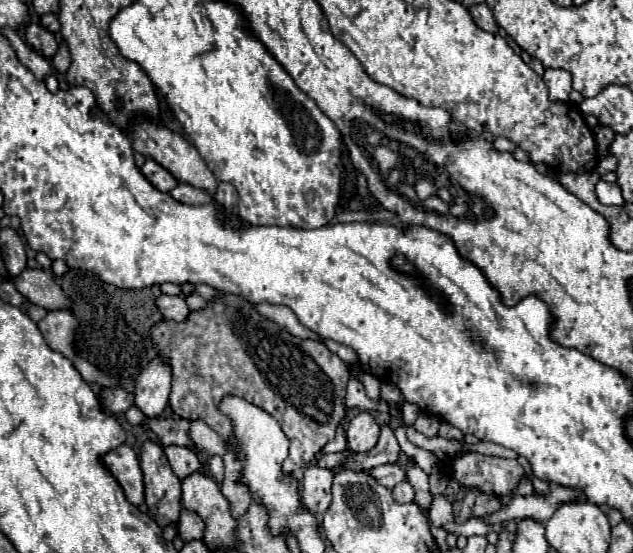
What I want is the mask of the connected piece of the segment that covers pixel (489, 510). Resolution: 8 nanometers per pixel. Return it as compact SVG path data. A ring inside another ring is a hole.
M481 493L481 495L477 495L473 515L480 518L498 511L499 507L501 507L501 503L499 503L499 499L497 499L495 495L485 495L485 493Z

